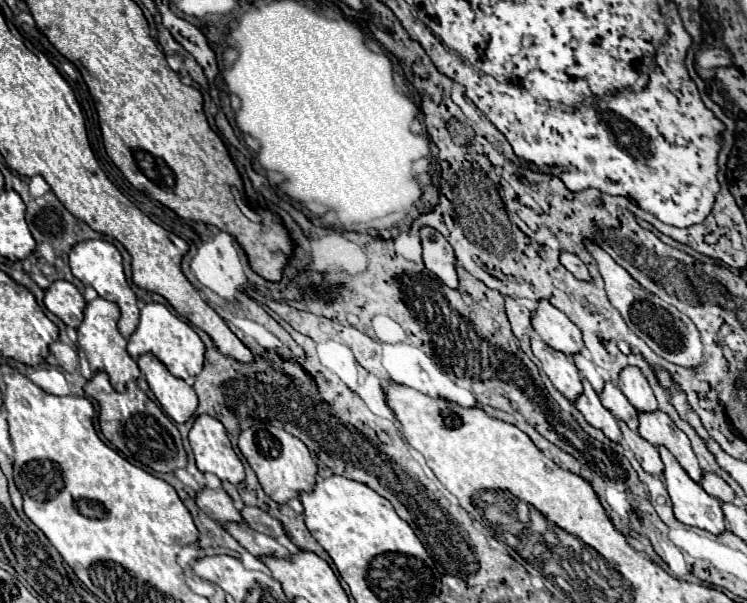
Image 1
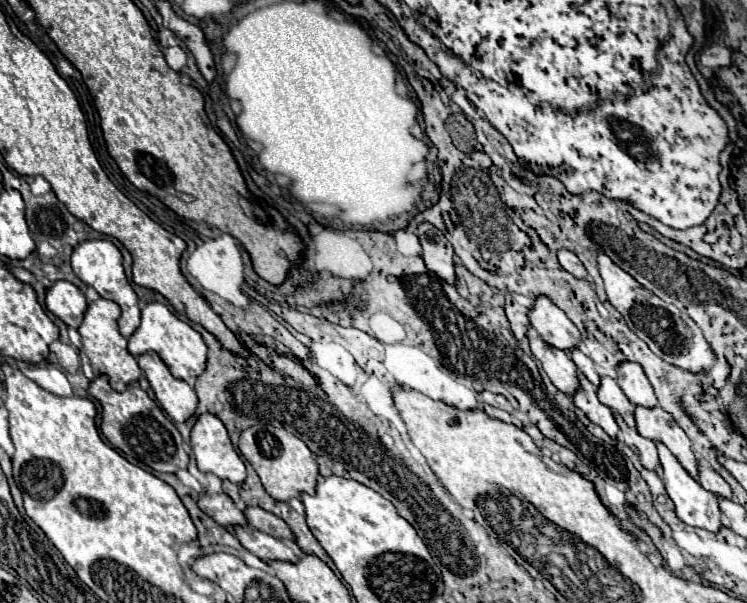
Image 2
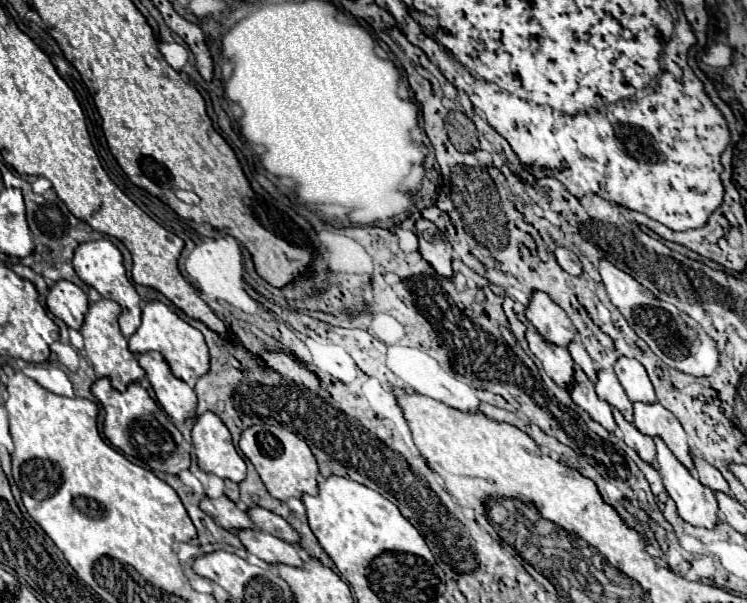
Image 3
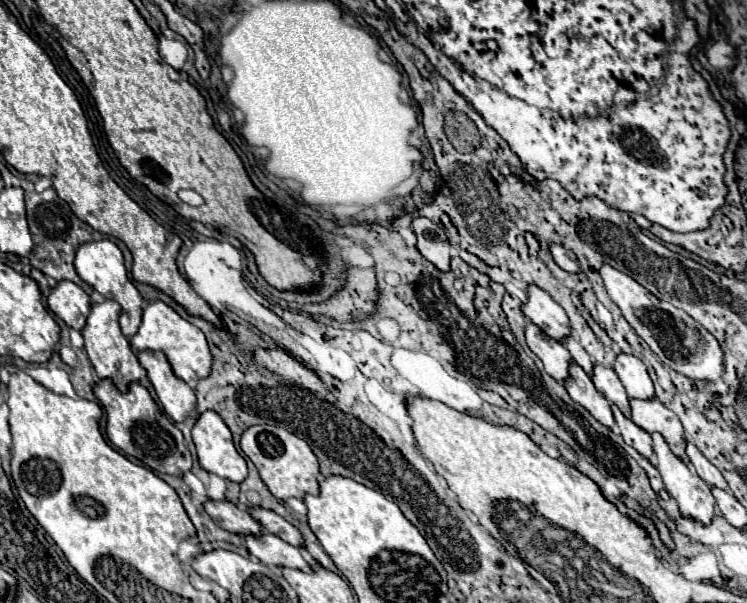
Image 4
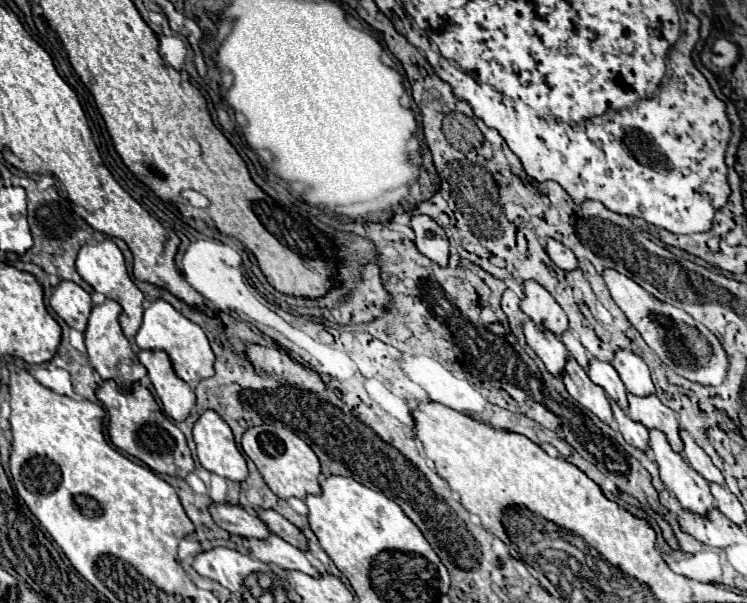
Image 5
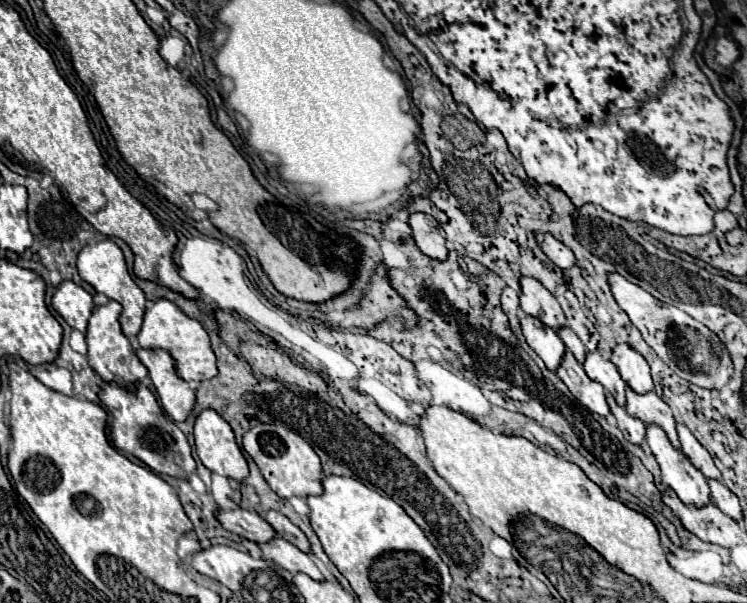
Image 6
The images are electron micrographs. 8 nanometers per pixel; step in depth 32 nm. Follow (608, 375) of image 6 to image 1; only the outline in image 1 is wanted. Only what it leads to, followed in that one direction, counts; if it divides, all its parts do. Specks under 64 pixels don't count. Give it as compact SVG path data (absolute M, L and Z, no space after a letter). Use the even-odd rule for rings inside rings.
M606 380L604 382L604 388L600 392L600 400L614 414L614 418L626 422L630 430L636 430L638 428L636 408L626 400L626 396L622 396L622 390L612 380Z

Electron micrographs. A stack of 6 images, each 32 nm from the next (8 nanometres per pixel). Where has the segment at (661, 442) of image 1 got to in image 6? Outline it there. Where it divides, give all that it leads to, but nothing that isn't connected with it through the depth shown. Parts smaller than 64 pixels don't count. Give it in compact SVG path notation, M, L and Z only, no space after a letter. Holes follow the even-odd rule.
M626 388L626 412L640 418L642 422L658 424L668 434L670 442L680 448L672 410L656 392L646 392L638 396L638 392L630 392L630 388Z

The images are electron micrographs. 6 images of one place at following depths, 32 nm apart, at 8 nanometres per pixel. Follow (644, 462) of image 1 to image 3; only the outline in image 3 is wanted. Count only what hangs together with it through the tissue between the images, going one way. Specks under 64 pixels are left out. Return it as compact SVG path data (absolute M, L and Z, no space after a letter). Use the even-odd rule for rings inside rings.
M618 408L612 410L614 412L614 420L622 432L622 440L634 448L642 460L646 460L648 464L654 464L654 458L656 458L656 450L654 450L654 440L642 432L638 432L638 428L634 428L634 424L626 422L626 418L618 412Z

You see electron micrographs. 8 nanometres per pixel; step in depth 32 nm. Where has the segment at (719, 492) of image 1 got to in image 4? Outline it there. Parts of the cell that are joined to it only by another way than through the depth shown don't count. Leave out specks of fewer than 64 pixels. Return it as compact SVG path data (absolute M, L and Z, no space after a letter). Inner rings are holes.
M690 440L686 442L686 458L690 460L690 464L694 466L694 470L698 472L698 476L700 476L706 484L728 490L728 484L726 484L724 476L720 474L720 470L718 470L710 460L706 460L704 454L702 454L702 452L696 448L696 444L692 444Z

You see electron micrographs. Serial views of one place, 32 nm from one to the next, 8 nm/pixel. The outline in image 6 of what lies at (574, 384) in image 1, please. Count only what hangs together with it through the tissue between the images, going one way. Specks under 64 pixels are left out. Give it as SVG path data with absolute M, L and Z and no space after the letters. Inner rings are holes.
M524 316L520 320L520 326L528 346L544 360L546 368L554 372L566 352L566 346L562 344L562 340L558 340L558 334L552 328L546 328L546 324L538 324L534 316Z

